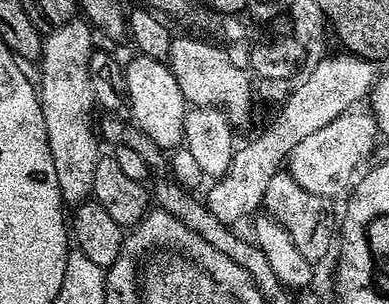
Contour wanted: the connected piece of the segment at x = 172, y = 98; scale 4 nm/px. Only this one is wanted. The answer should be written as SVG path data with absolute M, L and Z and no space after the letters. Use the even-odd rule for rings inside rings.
M141 53L135 57L124 66L128 111L134 117L133 125L151 138L163 152L173 151L184 142L185 116L188 111L184 93L180 92L176 77L166 62Z

